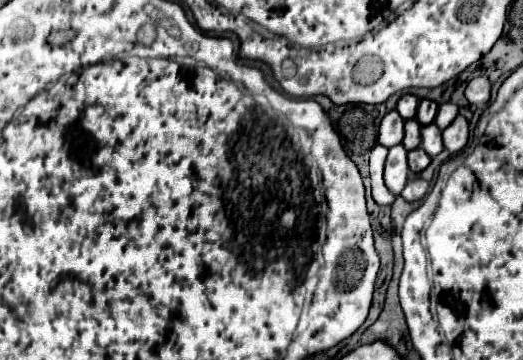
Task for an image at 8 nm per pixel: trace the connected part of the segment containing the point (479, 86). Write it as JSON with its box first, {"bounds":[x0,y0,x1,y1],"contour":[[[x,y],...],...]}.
{"bounds":[465,76,491,104],"contour":[[[485,76],[473,78],[465,88],[465,98],[469,104],[487,104],[491,98],[491,82]]]}

